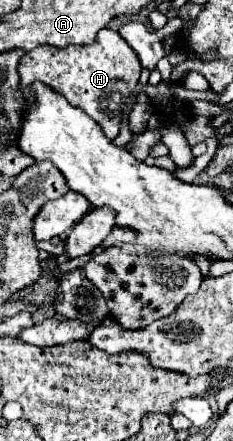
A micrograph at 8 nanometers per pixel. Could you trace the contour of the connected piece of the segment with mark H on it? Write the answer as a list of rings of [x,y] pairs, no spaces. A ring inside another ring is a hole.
[[[102,29],[92,45],[70,45],[66,49],[42,45],[26,53],[18,65],[20,89],[26,95],[28,103],[36,101],[30,85],[40,81],[56,93],[64,95],[70,105],[80,107],[84,113],[88,113],[102,127],[108,139],[114,139],[120,133],[122,117],[128,117],[136,105],[136,85],[140,71],[142,67],[136,53],[112,29]]]

